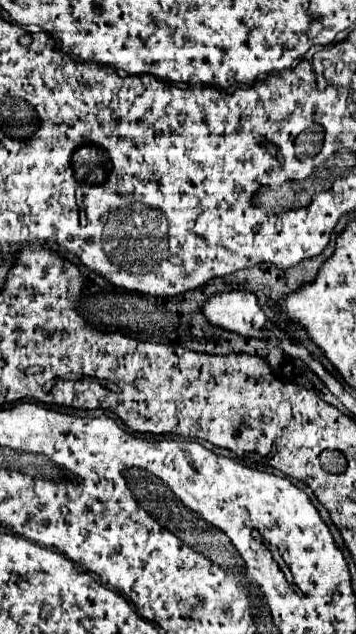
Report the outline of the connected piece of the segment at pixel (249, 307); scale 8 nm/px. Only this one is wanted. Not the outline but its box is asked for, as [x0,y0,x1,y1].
[201,290,279,338]

